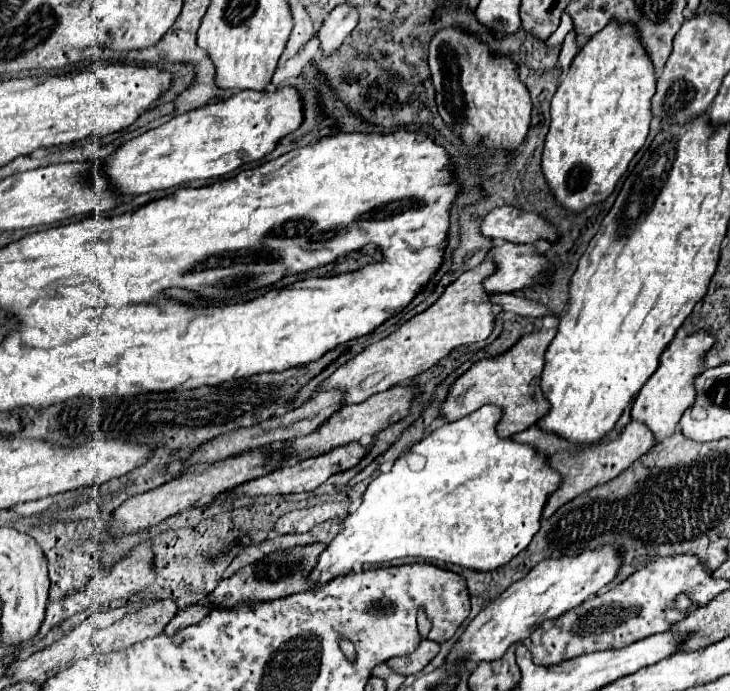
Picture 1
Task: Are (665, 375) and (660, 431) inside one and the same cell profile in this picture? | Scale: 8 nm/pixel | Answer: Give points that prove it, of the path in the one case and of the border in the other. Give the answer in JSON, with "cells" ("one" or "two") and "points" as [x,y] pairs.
{"cells":"one","points":[[656,397],[660,425]]}

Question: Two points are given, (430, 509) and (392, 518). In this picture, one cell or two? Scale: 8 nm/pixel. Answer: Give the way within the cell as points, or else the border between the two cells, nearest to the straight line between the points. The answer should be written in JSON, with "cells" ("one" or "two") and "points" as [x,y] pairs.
{"cells":"one","points":[[389,513]]}

